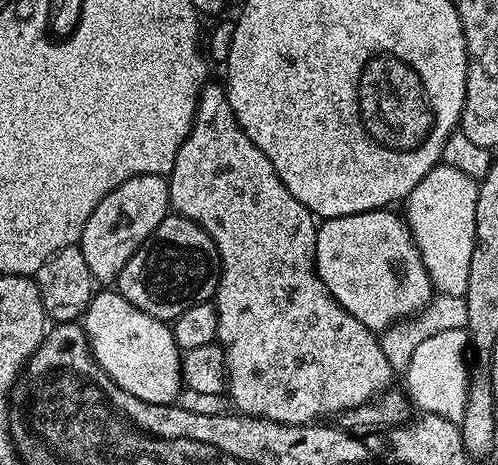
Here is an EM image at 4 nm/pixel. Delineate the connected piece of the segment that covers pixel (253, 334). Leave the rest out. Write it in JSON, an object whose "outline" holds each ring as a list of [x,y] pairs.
{"outline":[[[208,84],[199,93],[199,103],[191,131],[177,152],[177,160],[167,178],[167,187],[171,197],[171,210],[183,218],[193,220],[201,228],[205,228],[213,244],[217,244],[217,252],[221,260],[219,287],[213,299],[217,312],[217,341],[223,348],[227,365],[226,393],[229,395],[230,405],[239,414],[247,414],[250,418],[268,418],[290,426],[306,426],[318,423],[320,420],[330,419],[327,418],[330,414],[344,413],[343,415],[346,415],[358,406],[366,406],[368,402],[380,397],[392,385],[393,371],[389,360],[386,359],[385,352],[382,351],[382,344],[376,331],[365,328],[365,324],[361,324],[357,316],[345,312],[345,308],[337,304],[337,300],[329,292],[329,288],[325,288],[325,284],[315,271],[315,232],[317,229],[315,215],[309,208],[305,208],[305,204],[301,204],[301,200],[297,200],[297,196],[293,196],[293,192],[289,192],[289,188],[285,188],[281,176],[277,176],[273,164],[269,164],[269,156],[265,156],[265,152],[261,152],[261,148],[257,148],[257,144],[253,144],[253,140],[245,136],[241,124],[237,124],[237,116],[233,116],[233,108],[229,104],[226,89],[222,85]]]}

